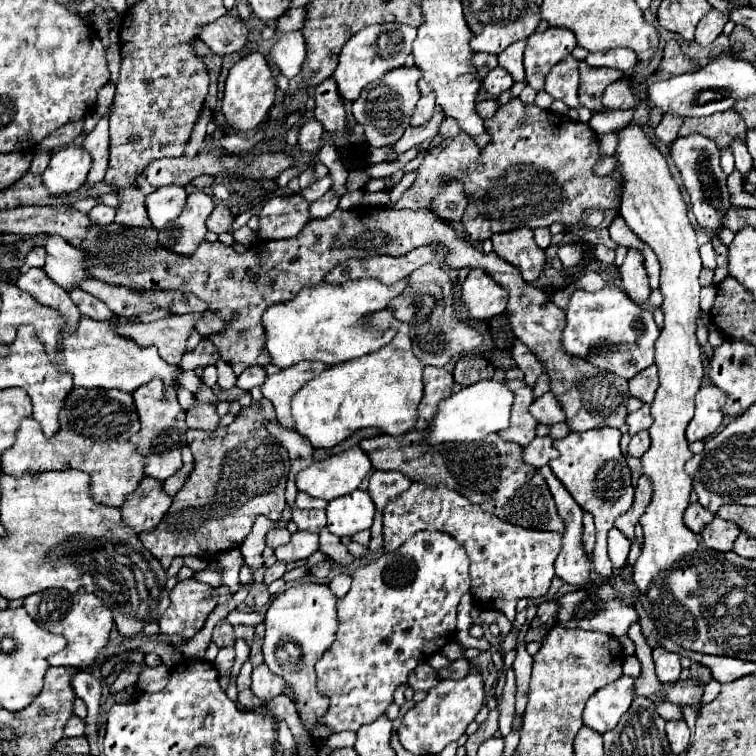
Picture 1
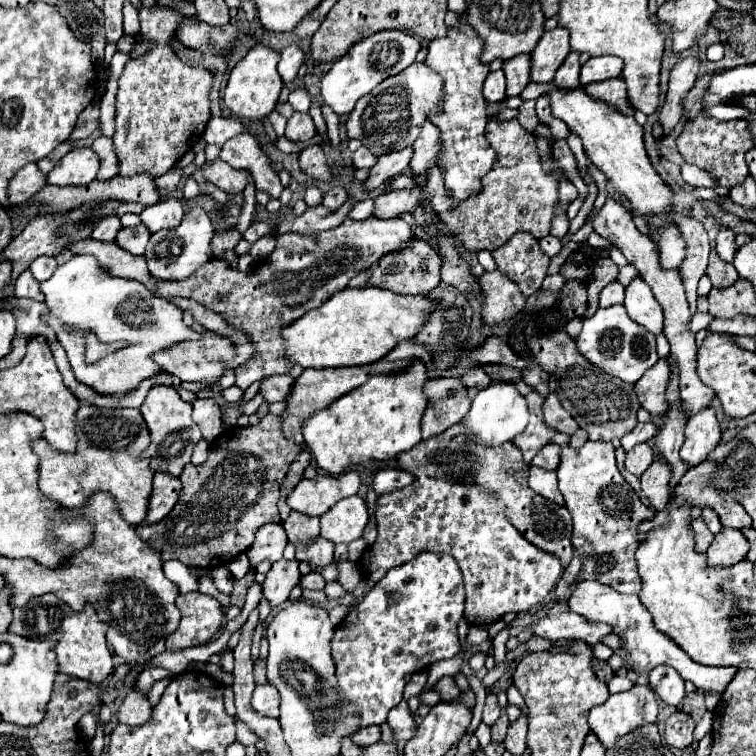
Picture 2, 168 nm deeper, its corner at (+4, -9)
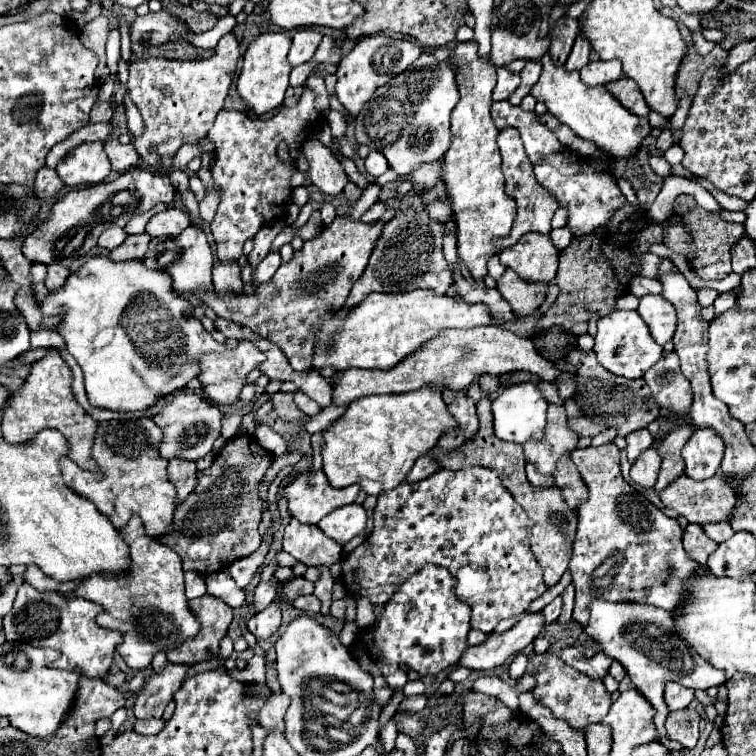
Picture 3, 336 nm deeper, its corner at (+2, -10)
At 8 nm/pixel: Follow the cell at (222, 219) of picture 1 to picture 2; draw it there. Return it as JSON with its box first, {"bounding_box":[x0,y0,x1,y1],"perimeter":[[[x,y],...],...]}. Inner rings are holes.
{"bounding_box":[212,229,242,259],"perimeter":[[[234,229],[232,233],[228,233],[228,231],[218,231],[216,235],[214,235],[214,239],[212,239],[212,255],[218,259],[218,257],[222,257],[226,251],[232,251],[236,245],[238,245],[238,241],[242,239],[242,235]]]}

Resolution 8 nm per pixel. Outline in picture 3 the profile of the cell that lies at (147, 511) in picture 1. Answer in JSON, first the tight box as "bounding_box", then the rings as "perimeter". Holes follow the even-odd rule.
{"bounding_box":[168,458,198,506],"perimeter":[[[174,458],[174,460],[168,462],[168,478],[178,492],[176,494],[176,506],[194,490],[196,472],[198,472],[198,468],[196,468],[194,462],[180,460],[180,458]]]}

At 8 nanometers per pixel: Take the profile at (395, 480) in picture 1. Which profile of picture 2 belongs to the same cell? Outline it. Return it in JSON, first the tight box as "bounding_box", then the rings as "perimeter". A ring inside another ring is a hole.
{"bounding_box":[374,467,414,495],"perimeter":[[[384,467],[374,477],[374,489],[378,495],[384,495],[384,493],[390,493],[394,489],[406,487],[412,481],[414,481],[414,475],[408,471],[400,469],[400,467]]]}

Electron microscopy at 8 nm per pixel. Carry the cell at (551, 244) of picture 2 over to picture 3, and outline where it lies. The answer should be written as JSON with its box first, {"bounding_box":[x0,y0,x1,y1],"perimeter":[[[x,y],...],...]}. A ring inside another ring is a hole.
{"bounding_box":[550,226,572,250],"perimeter":[[[564,226],[564,228],[552,230],[552,232],[550,232],[550,240],[554,242],[554,246],[556,246],[558,250],[564,250],[564,248],[570,244],[570,240],[572,240],[572,234],[570,234],[568,226]]]}

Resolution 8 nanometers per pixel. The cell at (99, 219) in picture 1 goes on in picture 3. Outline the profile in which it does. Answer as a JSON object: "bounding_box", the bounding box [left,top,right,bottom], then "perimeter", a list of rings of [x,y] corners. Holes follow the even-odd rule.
{"bounding_box":[98,226,126,250],"perimeter":[[[112,226],[110,230],[104,230],[102,234],[100,234],[100,238],[98,238],[98,246],[102,246],[102,248],[108,248],[108,250],[114,250],[116,246],[120,246],[124,240],[126,240],[126,232],[124,232],[124,228],[120,228],[120,226]]]}

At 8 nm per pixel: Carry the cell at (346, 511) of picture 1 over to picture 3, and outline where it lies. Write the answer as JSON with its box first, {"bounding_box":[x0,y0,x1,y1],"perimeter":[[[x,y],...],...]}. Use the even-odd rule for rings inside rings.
{"bounding_box":[318,504,366,544],"perimeter":[[[346,504],[334,512],[330,512],[328,516],[324,516],[318,522],[318,528],[330,536],[332,540],[336,540],[338,544],[346,544],[350,542],[354,536],[364,532],[366,526],[366,510],[362,504]]]}

